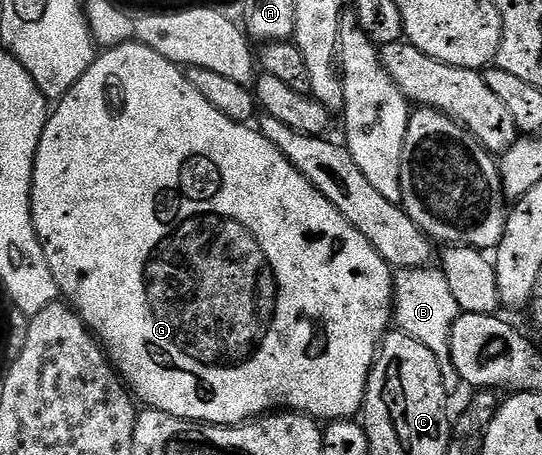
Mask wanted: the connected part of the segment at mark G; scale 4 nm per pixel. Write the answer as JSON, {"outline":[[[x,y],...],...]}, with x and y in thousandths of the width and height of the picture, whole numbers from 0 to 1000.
{"outline":[[[253,92],[223,97],[207,110],[196,110],[175,130],[173,143],[161,154],[148,180],[137,185],[137,196],[116,211],[113,220],[98,231],[92,262],[81,277],[81,295],[74,303],[74,321],[66,330],[66,356],[63,358],[63,389],[59,391],[59,488],[66,514],[74,523],[74,541],[81,549],[81,567],[89,567],[89,585],[107,622],[109,644],[118,653],[120,666],[142,684],[144,695],[159,710],[159,719],[173,732],[185,749],[190,767],[199,776],[199,789],[210,802],[220,826],[225,829],[234,853],[256,881],[264,879],[269,897],[292,897],[299,905],[317,910],[325,919],[341,923],[362,923],[369,932],[450,932],[474,923],[478,914],[504,908],[507,901],[533,901],[555,905],[577,914],[589,927],[614,927],[618,923],[642,923],[659,916],[675,886],[675,851],[683,831],[683,818],[690,809],[690,796],[697,789],[697,767],[705,763],[716,723],[723,712],[723,679],[727,675],[727,598],[718,580],[664,505],[524,347],[524,338],[494,303],[483,299],[474,279],[461,273],[437,273],[428,259],[413,259],[354,180],[347,180],[341,156],[334,147],[321,147],[312,132],[299,130],[273,101]]]}

